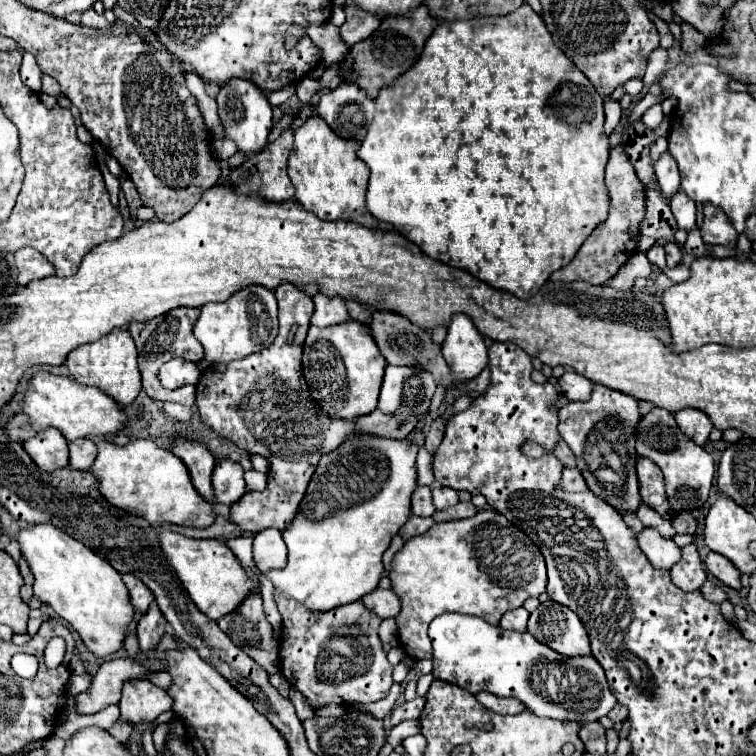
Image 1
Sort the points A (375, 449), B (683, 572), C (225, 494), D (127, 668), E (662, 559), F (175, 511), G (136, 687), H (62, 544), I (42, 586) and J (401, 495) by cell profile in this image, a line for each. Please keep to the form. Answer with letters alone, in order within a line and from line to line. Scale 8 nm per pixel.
A J
B
C
D
E
F
G
H I

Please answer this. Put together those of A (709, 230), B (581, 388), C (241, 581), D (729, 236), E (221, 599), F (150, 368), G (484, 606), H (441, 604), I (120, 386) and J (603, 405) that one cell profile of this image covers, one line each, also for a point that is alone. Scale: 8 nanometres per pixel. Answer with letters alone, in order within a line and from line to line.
A D
B
C E
F
G H
I
J

